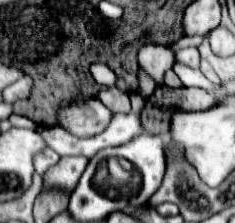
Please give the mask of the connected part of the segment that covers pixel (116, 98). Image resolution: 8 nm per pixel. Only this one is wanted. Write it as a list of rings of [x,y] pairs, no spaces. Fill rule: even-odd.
[[[106,88],[98,94],[100,102],[110,108],[112,112],[122,112],[122,114],[128,114],[130,112],[130,100],[128,100],[128,94],[120,92],[118,88]]]

